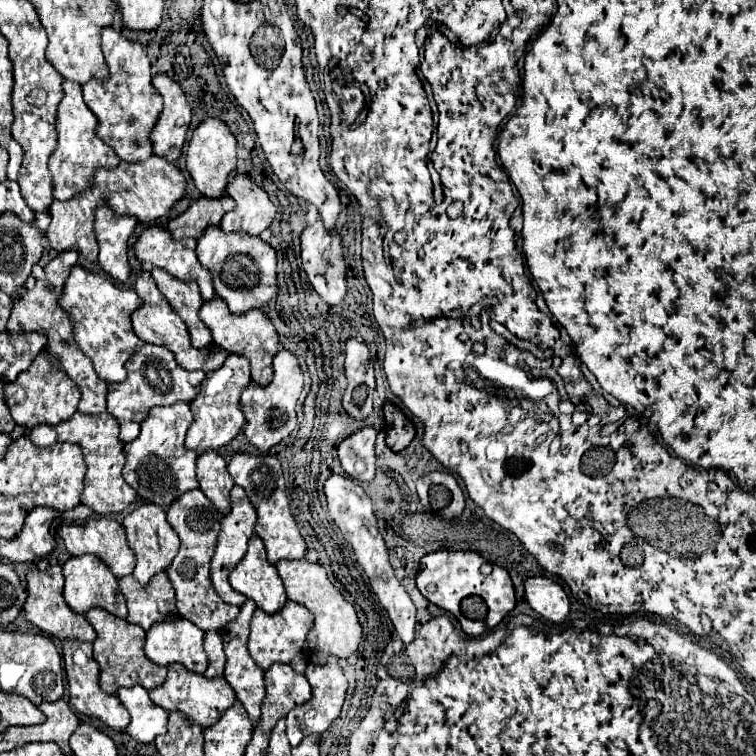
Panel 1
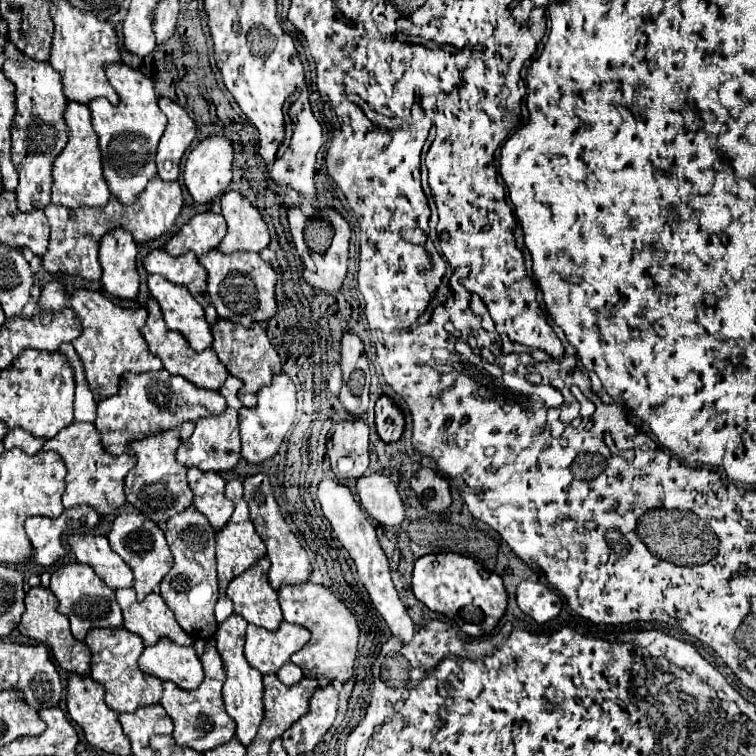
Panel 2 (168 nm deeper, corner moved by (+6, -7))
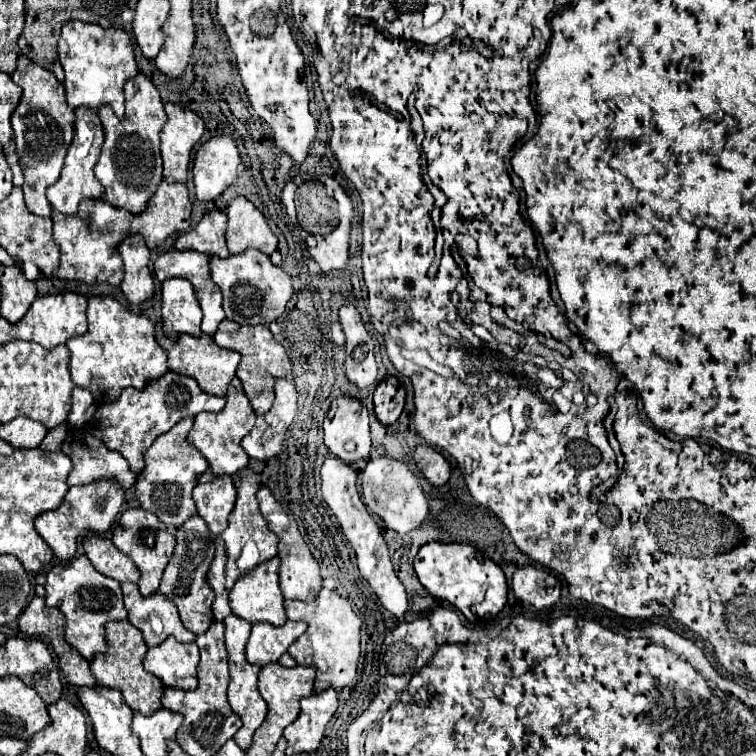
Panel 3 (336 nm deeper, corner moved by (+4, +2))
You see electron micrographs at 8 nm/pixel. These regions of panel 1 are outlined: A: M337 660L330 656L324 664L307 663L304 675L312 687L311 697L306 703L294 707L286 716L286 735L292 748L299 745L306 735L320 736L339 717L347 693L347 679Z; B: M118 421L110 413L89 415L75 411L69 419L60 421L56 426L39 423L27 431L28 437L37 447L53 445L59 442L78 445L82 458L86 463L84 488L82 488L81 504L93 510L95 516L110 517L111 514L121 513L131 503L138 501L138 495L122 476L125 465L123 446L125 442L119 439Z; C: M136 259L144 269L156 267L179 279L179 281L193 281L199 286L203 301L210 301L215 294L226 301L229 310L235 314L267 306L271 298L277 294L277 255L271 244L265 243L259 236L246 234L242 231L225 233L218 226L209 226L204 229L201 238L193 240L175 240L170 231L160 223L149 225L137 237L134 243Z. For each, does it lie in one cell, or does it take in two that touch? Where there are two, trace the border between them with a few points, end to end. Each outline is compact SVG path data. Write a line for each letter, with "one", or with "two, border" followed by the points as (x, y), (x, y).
A: one
B: one
C: two, border (196, 240), (196, 256), (210, 272), (215, 293)

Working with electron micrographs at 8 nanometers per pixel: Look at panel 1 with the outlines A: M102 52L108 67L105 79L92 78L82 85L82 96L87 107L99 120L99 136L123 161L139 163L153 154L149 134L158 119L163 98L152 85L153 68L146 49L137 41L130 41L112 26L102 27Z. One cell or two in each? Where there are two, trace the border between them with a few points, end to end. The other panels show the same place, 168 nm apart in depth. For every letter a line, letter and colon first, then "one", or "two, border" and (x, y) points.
A: one

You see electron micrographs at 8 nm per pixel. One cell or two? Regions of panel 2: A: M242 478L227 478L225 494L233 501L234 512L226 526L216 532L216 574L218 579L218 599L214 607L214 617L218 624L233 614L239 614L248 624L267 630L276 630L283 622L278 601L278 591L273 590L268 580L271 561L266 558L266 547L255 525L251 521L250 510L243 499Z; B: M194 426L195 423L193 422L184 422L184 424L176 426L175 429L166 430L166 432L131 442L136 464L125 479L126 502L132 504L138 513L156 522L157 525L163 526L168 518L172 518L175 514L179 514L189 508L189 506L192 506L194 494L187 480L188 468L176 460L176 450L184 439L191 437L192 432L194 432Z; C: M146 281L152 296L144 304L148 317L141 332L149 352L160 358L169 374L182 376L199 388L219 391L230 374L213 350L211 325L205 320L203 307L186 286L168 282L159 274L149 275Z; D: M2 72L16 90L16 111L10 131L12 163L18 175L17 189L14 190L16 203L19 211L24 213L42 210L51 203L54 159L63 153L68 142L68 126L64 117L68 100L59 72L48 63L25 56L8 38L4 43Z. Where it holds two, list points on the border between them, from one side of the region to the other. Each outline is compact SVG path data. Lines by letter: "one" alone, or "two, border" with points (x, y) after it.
A: two, border (265, 557), (261, 557), (237, 575), (226, 587), (225, 592), (233, 605), (234, 613)
B: one
C: two, border (151, 297), (157, 302), (164, 324), (169, 329), (178, 331), (196, 351), (211, 347)
D: one

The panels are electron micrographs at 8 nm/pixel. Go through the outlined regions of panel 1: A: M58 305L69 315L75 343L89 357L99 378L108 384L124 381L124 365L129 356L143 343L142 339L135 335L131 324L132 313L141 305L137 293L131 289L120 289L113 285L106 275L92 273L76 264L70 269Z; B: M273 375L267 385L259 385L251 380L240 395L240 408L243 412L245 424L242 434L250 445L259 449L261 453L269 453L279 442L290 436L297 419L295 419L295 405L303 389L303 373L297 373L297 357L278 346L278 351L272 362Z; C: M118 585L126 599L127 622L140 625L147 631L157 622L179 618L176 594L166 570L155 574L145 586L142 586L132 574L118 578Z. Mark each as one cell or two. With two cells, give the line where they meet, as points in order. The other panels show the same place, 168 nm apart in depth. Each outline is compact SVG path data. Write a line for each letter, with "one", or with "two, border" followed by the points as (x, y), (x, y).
A: one
B: one
C: one

